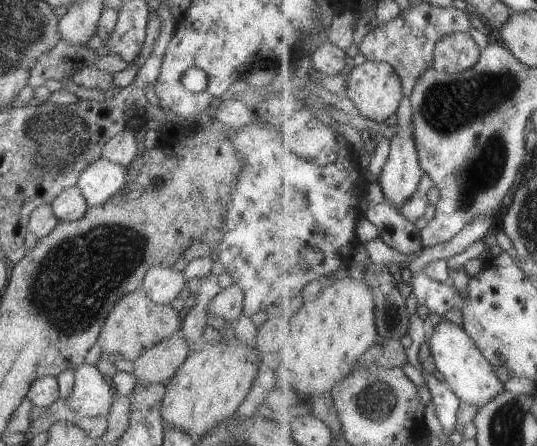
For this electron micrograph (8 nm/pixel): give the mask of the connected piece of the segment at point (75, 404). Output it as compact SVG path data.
M85 361L73 371L72 392L66 400L56 398L46 408L32 406L28 412L28 420L36 420L39 416L48 416L58 421L75 421L84 417L105 417L114 400L112 383L102 378L96 365Z

